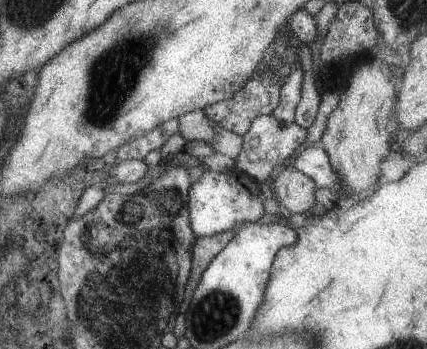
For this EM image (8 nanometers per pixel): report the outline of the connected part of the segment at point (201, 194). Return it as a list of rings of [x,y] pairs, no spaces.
[[[211,169],[206,170],[196,180],[190,183],[187,196],[187,211],[189,212],[189,225],[196,237],[212,236],[224,232],[228,229],[237,228],[242,223],[256,223],[263,214],[262,202],[256,197],[256,184],[248,180],[242,171],[233,169],[230,172],[215,172]]]

